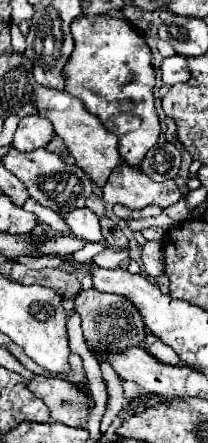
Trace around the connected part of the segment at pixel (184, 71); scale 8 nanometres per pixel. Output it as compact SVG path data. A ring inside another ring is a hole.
M182 55L166 57L164 63L162 63L162 83L172 87L176 83L184 83L186 79L190 79L190 71L186 67L186 59Z

